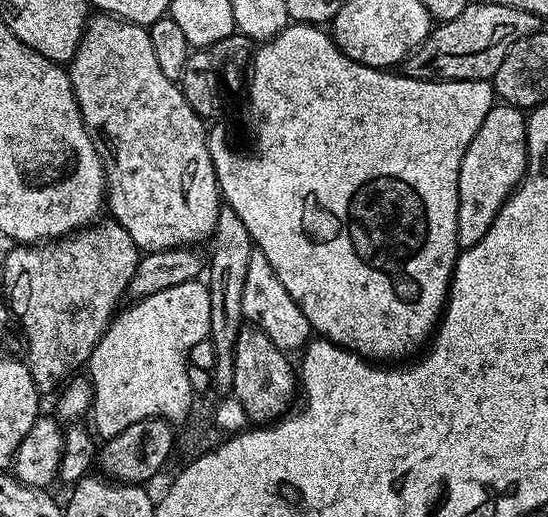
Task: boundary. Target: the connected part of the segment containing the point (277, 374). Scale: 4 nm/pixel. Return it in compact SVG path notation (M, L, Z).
M258 326L241 328L234 350L234 382L231 395L235 396L238 402L242 402L242 410L246 410L253 425L263 426L273 423L293 407L298 396L298 376L294 371L293 361L291 364L288 360L291 359L282 349L274 346L270 338L266 338L261 328Z

